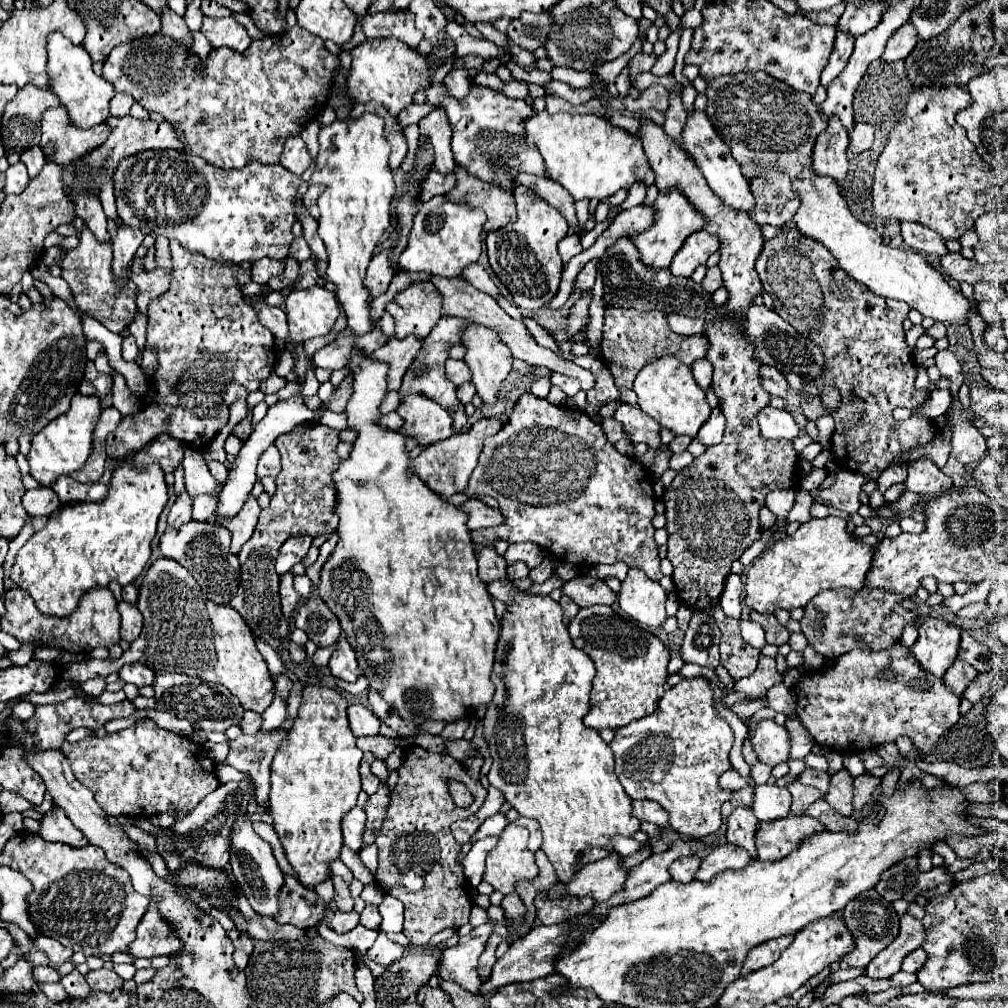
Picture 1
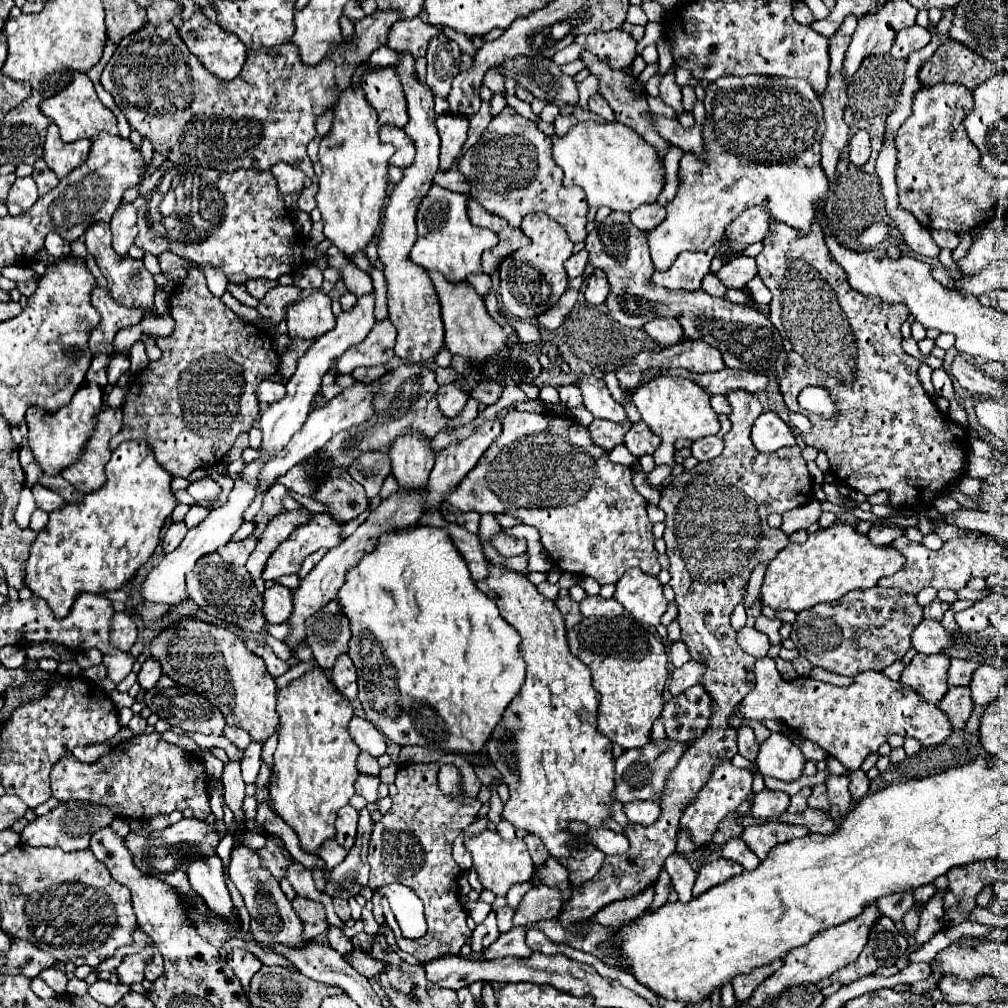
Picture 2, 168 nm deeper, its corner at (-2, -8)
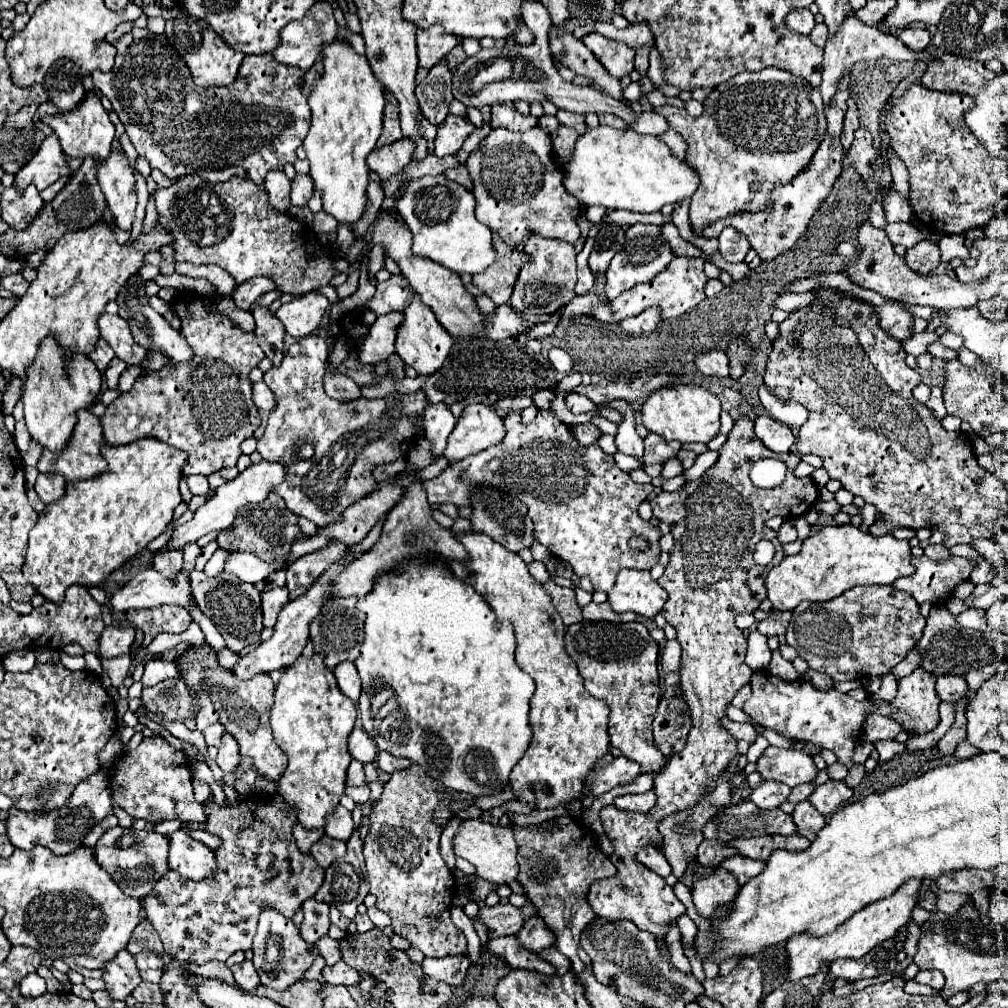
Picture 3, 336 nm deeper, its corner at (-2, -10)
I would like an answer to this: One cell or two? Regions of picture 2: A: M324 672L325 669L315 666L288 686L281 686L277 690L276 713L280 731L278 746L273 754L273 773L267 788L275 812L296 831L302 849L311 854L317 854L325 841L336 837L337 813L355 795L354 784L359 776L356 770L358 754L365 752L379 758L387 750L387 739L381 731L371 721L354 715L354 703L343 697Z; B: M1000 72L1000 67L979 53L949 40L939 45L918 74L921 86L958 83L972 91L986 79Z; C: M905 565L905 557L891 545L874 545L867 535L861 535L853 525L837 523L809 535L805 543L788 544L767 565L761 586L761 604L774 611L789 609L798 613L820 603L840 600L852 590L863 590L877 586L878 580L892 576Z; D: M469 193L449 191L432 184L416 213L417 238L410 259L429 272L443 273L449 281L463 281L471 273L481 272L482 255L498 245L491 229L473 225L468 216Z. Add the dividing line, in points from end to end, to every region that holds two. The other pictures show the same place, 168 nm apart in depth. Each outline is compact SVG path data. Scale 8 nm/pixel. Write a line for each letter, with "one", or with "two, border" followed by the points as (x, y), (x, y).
A: two, border (354, 715), (347, 724), (346, 730), (351, 740), (361, 751)
B: one
C: one
D: one

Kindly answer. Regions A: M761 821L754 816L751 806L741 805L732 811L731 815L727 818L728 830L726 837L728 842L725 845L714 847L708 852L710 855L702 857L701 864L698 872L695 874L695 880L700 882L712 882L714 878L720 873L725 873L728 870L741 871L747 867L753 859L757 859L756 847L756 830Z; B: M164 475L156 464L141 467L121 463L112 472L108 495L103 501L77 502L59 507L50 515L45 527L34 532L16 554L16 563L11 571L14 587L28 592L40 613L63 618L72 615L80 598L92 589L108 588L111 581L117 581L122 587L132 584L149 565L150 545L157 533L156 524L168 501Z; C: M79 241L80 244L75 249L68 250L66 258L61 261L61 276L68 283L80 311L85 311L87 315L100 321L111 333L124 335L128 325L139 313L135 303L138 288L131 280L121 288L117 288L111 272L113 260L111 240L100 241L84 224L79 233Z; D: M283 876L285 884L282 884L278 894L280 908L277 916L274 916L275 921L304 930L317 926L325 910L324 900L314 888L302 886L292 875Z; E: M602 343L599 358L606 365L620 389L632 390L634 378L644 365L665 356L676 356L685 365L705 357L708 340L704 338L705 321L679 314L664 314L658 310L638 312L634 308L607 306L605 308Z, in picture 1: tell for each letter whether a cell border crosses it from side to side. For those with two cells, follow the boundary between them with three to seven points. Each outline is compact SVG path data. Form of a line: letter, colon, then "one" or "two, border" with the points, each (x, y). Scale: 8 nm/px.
A: two, border (728, 842), (741, 846), (752, 859)
B: one
C: one
D: one
E: two, border (667, 315), (666, 323), (673, 332), (677, 332), (680, 335), (702, 334)

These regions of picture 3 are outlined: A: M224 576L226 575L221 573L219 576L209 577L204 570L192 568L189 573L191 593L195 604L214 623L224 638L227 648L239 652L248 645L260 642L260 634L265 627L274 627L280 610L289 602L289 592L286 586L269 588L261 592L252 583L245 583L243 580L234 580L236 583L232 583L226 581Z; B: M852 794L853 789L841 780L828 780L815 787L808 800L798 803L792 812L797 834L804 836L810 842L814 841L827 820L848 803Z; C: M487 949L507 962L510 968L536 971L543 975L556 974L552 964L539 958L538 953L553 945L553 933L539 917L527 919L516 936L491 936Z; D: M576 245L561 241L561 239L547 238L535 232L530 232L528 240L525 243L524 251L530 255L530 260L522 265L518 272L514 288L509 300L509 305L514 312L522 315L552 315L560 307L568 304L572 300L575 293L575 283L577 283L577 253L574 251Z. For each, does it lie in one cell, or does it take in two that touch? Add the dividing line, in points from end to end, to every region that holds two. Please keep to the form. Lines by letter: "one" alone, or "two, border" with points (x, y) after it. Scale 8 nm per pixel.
A: two, border (261, 592), (260, 613), (264, 627)
B: two, border (806, 800), (817, 809), (827, 819)
C: two, border (516, 936), (516, 942), (520, 946), (537, 954)
D: one

